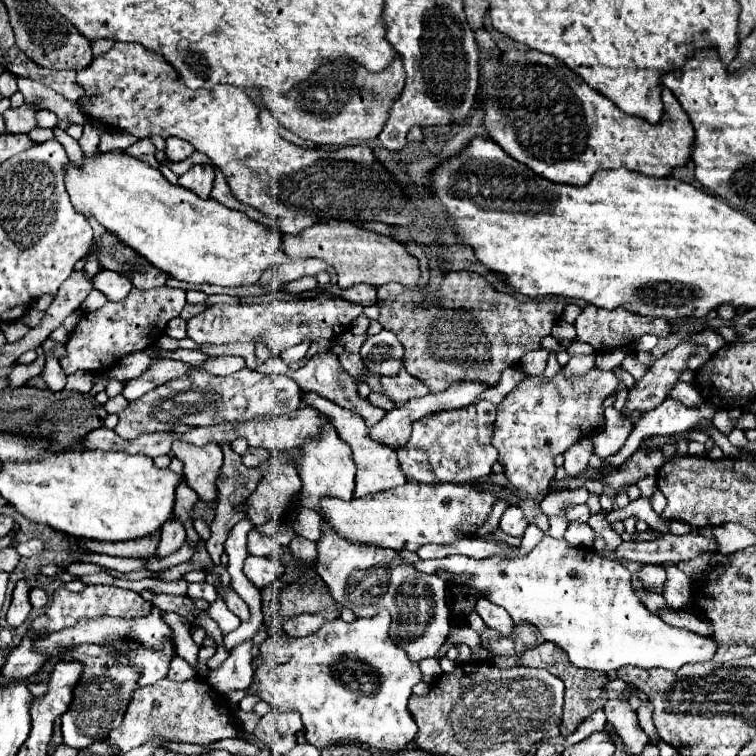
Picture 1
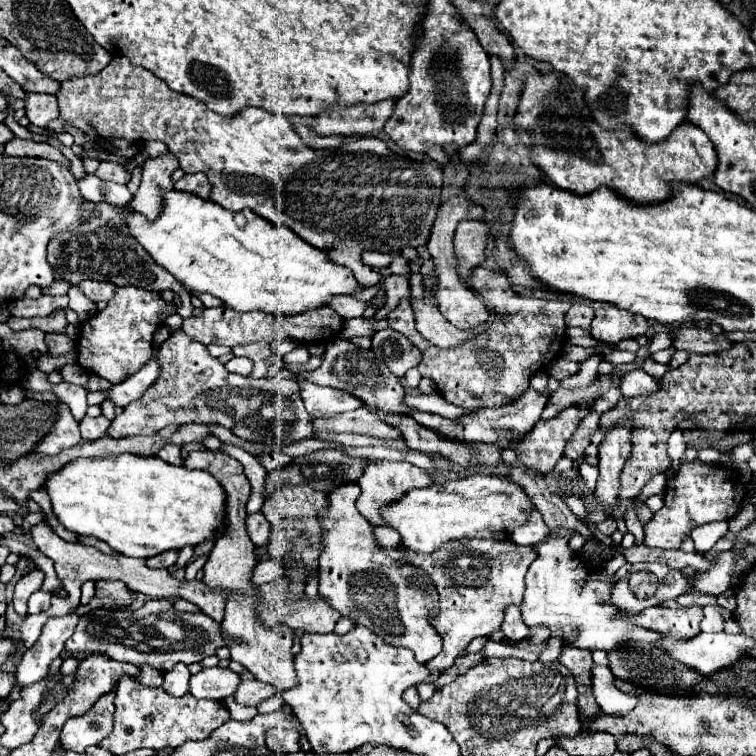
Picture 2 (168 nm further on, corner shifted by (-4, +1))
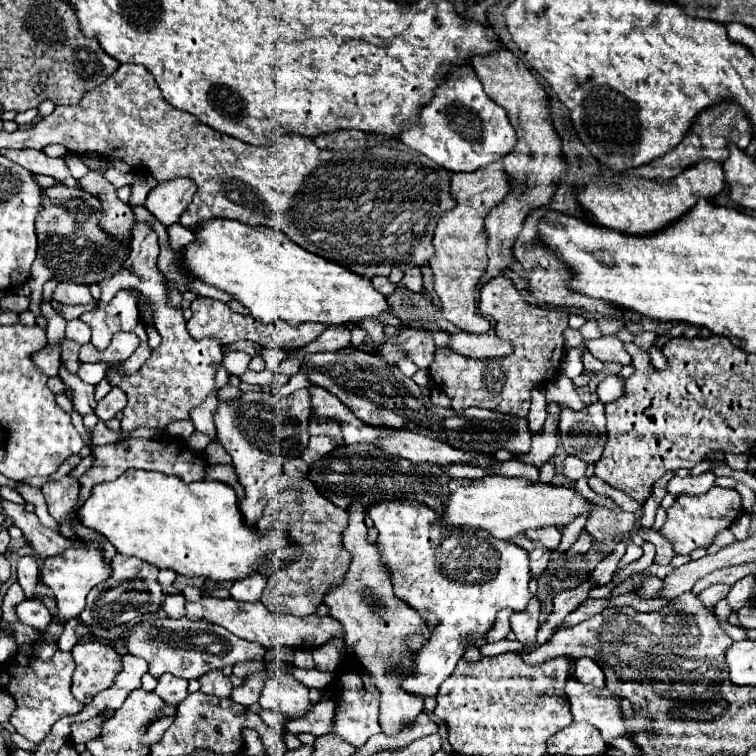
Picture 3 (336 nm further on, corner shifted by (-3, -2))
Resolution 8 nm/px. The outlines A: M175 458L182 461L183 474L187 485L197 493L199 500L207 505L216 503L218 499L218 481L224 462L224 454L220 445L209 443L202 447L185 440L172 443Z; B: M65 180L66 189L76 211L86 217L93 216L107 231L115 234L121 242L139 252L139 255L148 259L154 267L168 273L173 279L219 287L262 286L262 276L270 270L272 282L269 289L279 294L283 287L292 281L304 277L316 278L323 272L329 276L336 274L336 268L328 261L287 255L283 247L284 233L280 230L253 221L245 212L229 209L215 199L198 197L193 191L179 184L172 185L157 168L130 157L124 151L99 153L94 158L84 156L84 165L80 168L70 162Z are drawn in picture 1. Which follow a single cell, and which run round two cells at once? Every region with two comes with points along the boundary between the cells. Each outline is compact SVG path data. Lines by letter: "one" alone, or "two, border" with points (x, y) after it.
A: one
B: one

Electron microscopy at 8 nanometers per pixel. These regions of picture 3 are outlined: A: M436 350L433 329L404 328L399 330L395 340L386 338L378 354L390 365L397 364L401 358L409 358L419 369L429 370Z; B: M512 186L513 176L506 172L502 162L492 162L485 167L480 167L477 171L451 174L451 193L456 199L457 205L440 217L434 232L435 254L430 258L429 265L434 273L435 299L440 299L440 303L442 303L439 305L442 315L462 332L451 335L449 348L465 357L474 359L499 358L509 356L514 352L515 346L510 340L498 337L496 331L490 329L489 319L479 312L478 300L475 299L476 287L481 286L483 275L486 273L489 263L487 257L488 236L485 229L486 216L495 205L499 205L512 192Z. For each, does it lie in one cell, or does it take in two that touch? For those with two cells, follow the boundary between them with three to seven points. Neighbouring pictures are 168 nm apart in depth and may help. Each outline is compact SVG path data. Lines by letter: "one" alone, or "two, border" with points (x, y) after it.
A: one
B: two, border (489, 329), (483, 332), (472, 333), (467, 331), (462, 333)

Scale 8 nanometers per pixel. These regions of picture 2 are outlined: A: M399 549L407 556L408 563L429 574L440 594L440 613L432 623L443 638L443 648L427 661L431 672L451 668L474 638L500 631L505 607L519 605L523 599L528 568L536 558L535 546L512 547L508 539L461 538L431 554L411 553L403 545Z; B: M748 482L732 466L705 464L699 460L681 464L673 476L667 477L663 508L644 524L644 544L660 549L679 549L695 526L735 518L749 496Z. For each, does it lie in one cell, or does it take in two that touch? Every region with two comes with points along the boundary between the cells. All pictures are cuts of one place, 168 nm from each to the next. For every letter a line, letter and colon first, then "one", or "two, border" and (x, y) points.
A: one
B: one

